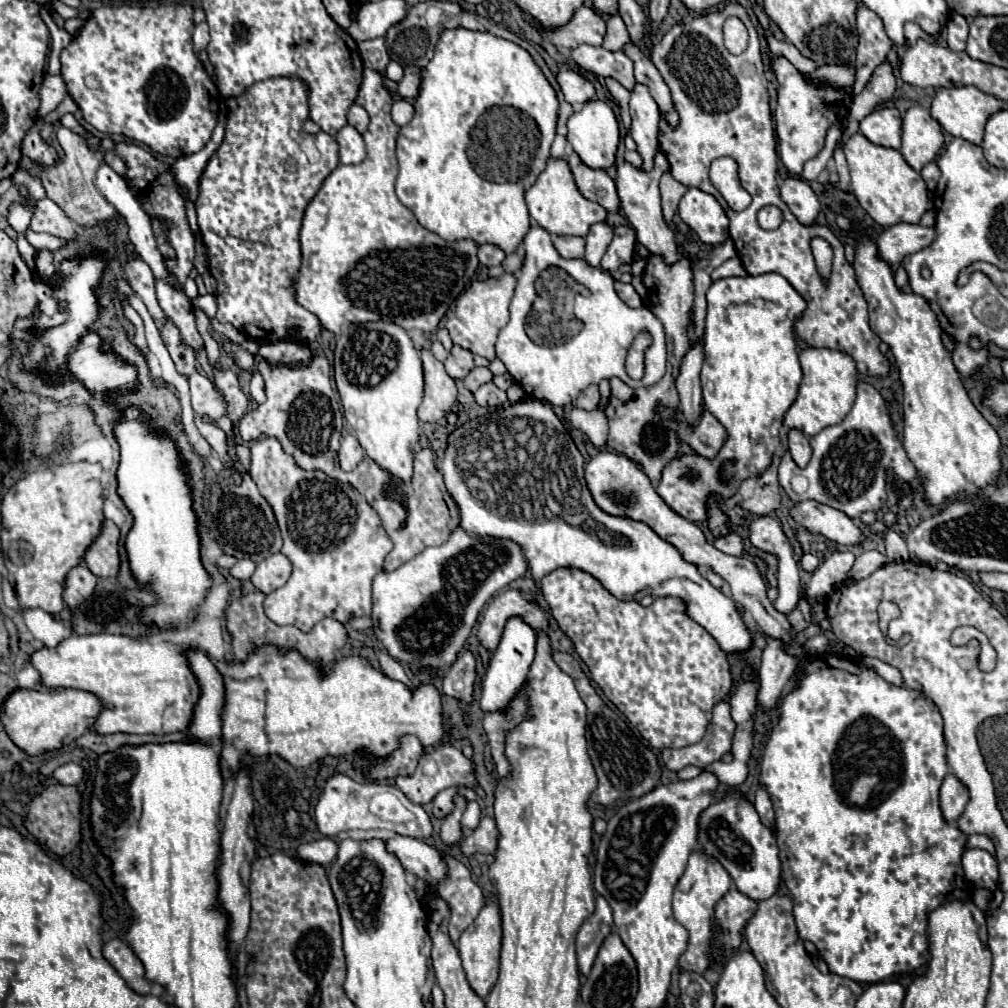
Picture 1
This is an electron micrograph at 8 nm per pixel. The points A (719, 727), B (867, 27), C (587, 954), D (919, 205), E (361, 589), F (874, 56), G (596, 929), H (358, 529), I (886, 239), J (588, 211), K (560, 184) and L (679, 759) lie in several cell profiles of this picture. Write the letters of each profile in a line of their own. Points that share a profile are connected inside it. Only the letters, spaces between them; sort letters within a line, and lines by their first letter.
A L
B F
C G
D
E H
I
J K

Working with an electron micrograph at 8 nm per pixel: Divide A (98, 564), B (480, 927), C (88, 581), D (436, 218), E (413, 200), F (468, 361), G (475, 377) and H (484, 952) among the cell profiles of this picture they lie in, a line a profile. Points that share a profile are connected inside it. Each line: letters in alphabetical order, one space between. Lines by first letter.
A
B H
C
D E
F
G

